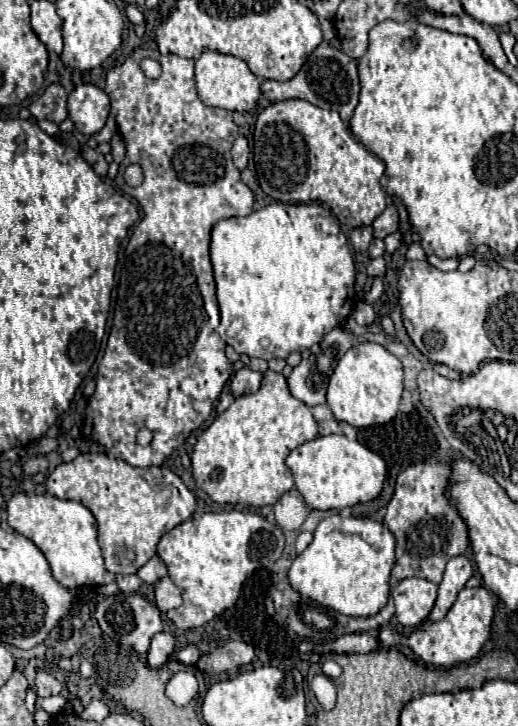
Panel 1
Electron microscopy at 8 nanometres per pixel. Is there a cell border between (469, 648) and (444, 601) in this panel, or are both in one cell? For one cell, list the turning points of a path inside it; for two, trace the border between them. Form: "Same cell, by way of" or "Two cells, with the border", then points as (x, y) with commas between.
Two cells, with the border (418, 628), (421, 629), (426, 625), (442, 620), (451, 609), (451, 606), (453, 606), (459, 592), (465, 587)

